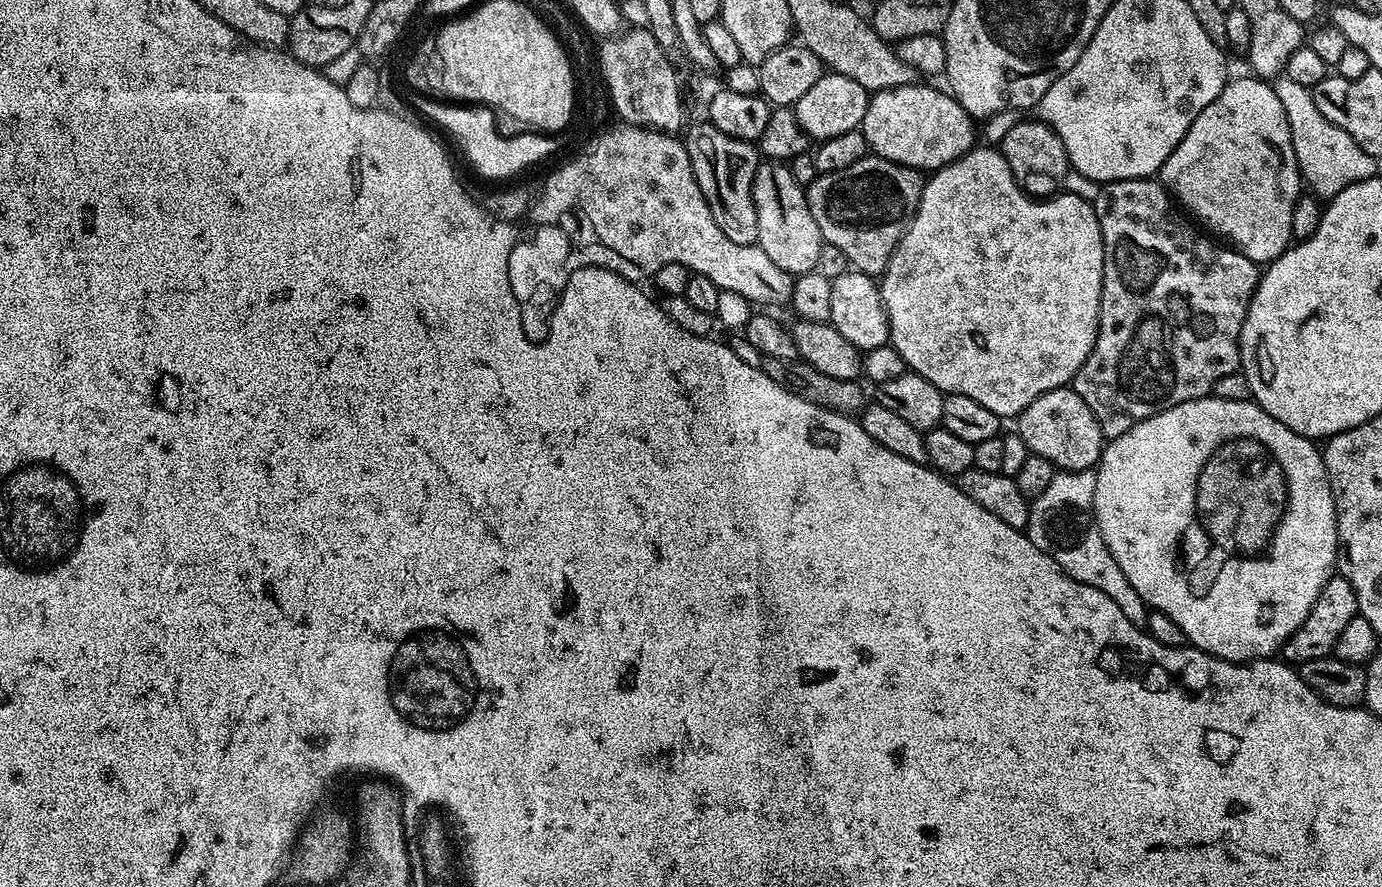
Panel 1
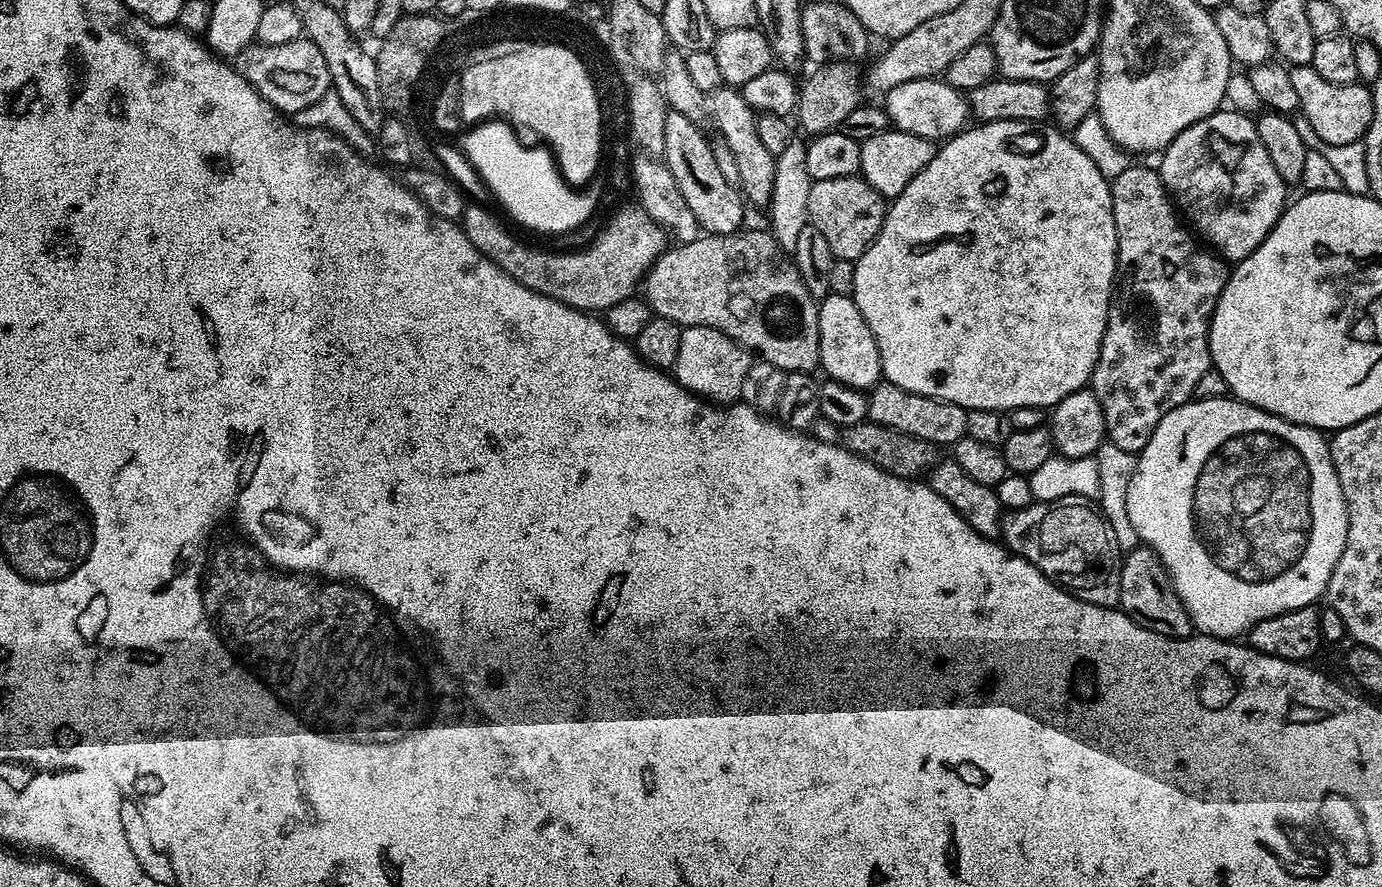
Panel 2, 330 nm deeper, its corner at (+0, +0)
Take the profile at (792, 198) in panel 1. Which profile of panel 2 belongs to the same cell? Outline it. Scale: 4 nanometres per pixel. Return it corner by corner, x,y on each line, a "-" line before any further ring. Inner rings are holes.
725,86
710,96
710,116
720,130
722,143
734,153
734,162
738,162
739,191
746,197
749,205
757,204
760,210
767,209
774,194
774,174
776,158
766,150
758,138
756,125
757,112
742,98
739,87

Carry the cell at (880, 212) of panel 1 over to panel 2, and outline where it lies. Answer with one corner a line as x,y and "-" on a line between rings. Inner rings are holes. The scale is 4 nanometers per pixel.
857,174
846,178
813,180
808,207
810,223
822,230
830,250
837,260
857,261
874,242
882,230
886,215
886,198
870,186
863,176

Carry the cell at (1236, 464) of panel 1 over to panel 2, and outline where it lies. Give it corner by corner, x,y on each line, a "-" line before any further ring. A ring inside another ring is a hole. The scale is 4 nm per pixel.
1206,398
1205,400
1191,399
1187,404
1178,406
1174,410
1170,410
1170,414
1166,414
1166,418
1162,418
1162,422
1158,422
1158,426
1154,430
1154,434
1150,434
1150,442
1146,442
1146,446
1136,456
1136,469
1133,477
1130,479
1129,489
1126,493
1127,513
1130,516
1130,523
1137,531
1137,538
1141,545
1152,548
1156,551
1156,557
1164,563
1166,570
1172,579
1176,593
1186,606
1188,617
1192,619
1193,629
1197,633
1206,636
1216,636
1219,640
1235,641
1237,638
1243,637
1258,622
1262,622
1266,618
1274,618
1278,614
1286,614
1290,610
1298,610
1306,608
1317,603
1316,599
1323,597
1328,591
1328,583
1330,582
1330,574
1334,574
1334,566
1338,566
1338,558
1342,558
1342,546
1346,546
1346,534
1348,533
1348,504
1344,500
1342,494
1342,486
1338,482
1338,474
1334,470
1334,462
1332,455
1328,449
1329,441
1324,440
1319,431
1315,428
1307,428
1301,424
1292,424
1288,420
1283,420
1277,416
1272,416
1268,412
1263,412
1260,408
1255,408
1252,404
1245,404
1243,400
1229,398

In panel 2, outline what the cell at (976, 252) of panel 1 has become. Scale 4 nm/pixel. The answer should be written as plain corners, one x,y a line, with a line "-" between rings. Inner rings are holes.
1007,120
1006,122
980,122
973,126
965,127
963,132
943,141
936,149
936,157
930,161
923,170
912,179
910,186
902,190
887,205
884,225
880,233
874,238
874,242
864,251
860,259
855,261
854,290
851,297
853,302
862,310
862,318
870,326
874,338
878,342
878,354
880,355
880,371
883,379
894,386
902,386
902,390
910,390
914,394
933,396
936,400
954,402
966,409
998,410
999,412
1011,413
1014,408
1022,406
1034,406
1041,410
1051,409
1062,398
1077,392
1085,387
1092,379
1092,371
1098,362
1098,354
1102,346
1102,338
1108,321
1108,308
1112,305
1112,293
1118,279
1116,266
1116,223
1114,222
1114,210
1112,209
1112,190
1110,180
1103,176
1102,170
1088,157
1073,140
1067,131
1061,130
1052,122
1033,122
1030,120

